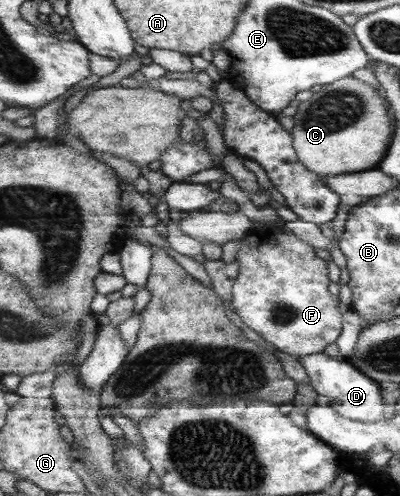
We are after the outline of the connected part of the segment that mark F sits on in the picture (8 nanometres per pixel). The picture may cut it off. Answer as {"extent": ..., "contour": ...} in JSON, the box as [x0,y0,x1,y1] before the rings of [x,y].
{"extent":[232,224,343,357],"contour":[[[275,224],[265,225],[264,227],[257,228],[252,232],[248,232],[245,237],[242,237],[242,239],[237,239],[237,240],[242,240],[242,247],[237,252],[237,263],[239,265],[239,274],[232,286],[232,302],[235,307],[235,310],[240,315],[240,319],[243,321],[243,323],[245,323],[250,329],[255,331],[259,336],[263,337],[263,339],[265,339],[267,342],[272,344],[277,350],[283,351],[290,355],[296,355],[297,357],[300,357],[300,355],[313,355],[314,353],[321,353],[322,351],[325,351],[325,349],[327,349],[327,345],[331,345],[331,343],[335,343],[335,341],[339,339],[339,335],[341,335],[341,329],[343,329],[343,314],[339,312],[339,307],[337,306],[337,298],[335,298],[334,295],[329,293],[329,283],[331,283],[331,281],[329,280],[329,269],[327,269],[327,262],[325,262],[325,260],[315,255],[315,251],[313,250],[314,248],[309,246],[307,242],[297,238],[292,232],[287,232],[287,230],[283,228],[283,226],[279,227]]]}

